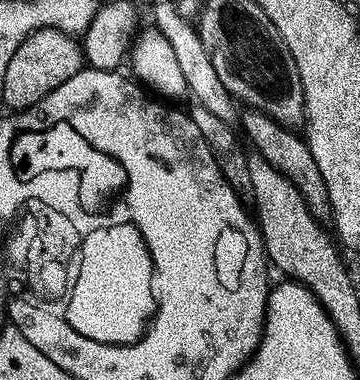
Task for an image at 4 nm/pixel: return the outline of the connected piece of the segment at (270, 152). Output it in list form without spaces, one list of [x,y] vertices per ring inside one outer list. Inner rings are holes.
[[[253,109],[245,110],[239,116],[239,128],[244,137],[251,140],[256,147],[256,153],[275,166],[283,175],[299,190],[307,202],[308,209],[317,221],[329,224],[333,221],[333,207],[330,204],[330,195],[327,194],[327,186],[323,181],[323,174],[315,163],[314,155],[311,154],[308,141],[299,135],[294,129],[283,127],[279,123]]]

